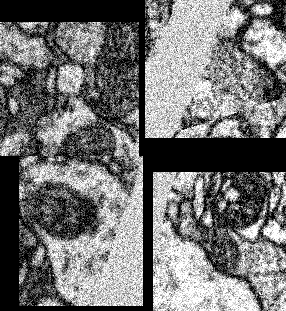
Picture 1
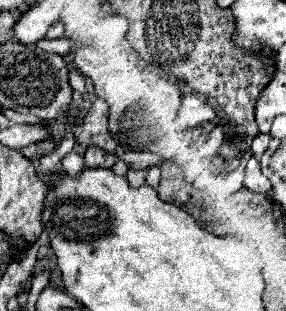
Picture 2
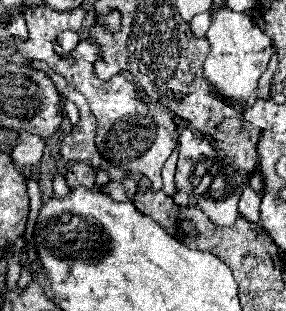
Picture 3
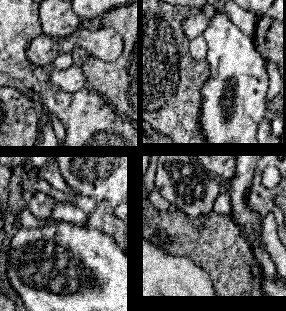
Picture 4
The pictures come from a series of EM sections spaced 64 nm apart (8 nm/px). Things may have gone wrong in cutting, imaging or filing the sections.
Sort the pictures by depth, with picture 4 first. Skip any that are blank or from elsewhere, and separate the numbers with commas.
4, 3, 2, 1

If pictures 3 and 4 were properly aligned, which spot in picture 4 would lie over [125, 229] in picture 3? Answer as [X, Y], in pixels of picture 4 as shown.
[90, 255]

